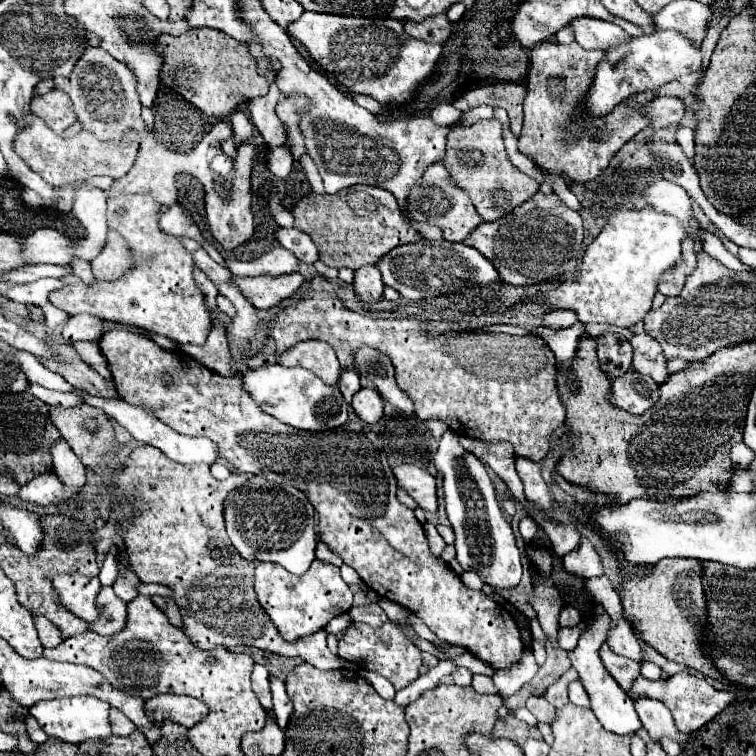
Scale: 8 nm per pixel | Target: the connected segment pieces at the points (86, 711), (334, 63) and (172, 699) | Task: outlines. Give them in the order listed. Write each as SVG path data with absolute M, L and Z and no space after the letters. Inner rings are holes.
M78 696L78 698L64 698L64 700L40 701L29 709L29 714L38 720L38 724L48 736L60 738L64 742L84 742L88 738L108 738L110 736L108 710L110 706L98 698Z
M302 12L298 20L288 24L288 34L300 40L310 56L338 82L352 92L370 96L382 104L408 102L414 90L432 74L442 46L426 44L404 34L398 20L384 18L342 18L334 14Z
M162 694L154 696L144 702L146 716L156 724L162 726L164 720L182 724L186 728L192 728L202 720L206 714L206 704L198 702L190 696L176 696L176 694Z

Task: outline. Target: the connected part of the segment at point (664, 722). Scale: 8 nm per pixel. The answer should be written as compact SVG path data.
M638 696L634 700L634 708L640 716L642 726L648 730L650 738L662 740L664 736L668 736L668 738L676 740L678 744L684 742L682 734L674 726L670 710L660 700L654 700L654 698L648 698L648 696Z

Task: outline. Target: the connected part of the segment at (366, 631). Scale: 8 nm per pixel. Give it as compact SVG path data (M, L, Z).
M352 622L352 626L346 630L346 634L340 638L338 642L338 656L342 660L348 660L364 670L372 670L382 674L384 678L388 678L396 690L402 690L406 686L410 686L420 674L420 666L422 666L422 652L418 646L414 646L404 632L400 630L400 626L396 626L394 622L386 622L386 626L380 628L372 628L366 626L362 622Z

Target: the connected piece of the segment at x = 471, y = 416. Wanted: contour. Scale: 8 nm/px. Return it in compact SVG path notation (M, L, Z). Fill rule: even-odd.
M314 276L310 280L310 286L308 286L308 294L296 302L296 304L290 304L286 306L282 312L278 312L276 316L272 316L270 324L268 324L268 332L266 332L266 344L264 348L260 348L260 352L252 358L246 360L248 368L258 368L258 366L264 366L264 364L274 364L276 362L276 354L278 352L284 352L288 350L288 346L294 346L302 340L322 340L326 344L330 344L342 364L342 368L352 368L354 370L354 350L360 346L360 344L366 344L366 346L374 346L378 350L382 350L384 354L388 354L394 362L394 368L396 368L396 382L400 386L400 390L414 402L414 408L416 408L416 416L422 418L422 420L430 420L430 418L438 418L442 422L446 422L452 430L456 430L458 436L468 436L468 438L476 438L476 440L484 440L484 442L510 442L514 448L512 448L512 456L514 458L528 458L528 460L534 460L534 462L540 462L546 458L550 446L552 446L552 432L556 428L560 428L564 424L564 406L558 398L558 392L556 392L556 358L552 354L552 350L548 348L548 344L542 340L542 338L534 338L532 334L526 334L526 336L508 336L508 334L490 334L490 332L466 332L466 334L454 334L454 332L446 332L446 334L440 334L440 336L426 336L426 326L428 322L422 320L420 316L416 318L386 318L386 320L380 320L380 318L370 318L370 316L362 316L358 312L352 312L348 310L336 296L332 284L324 278L324 276Z

